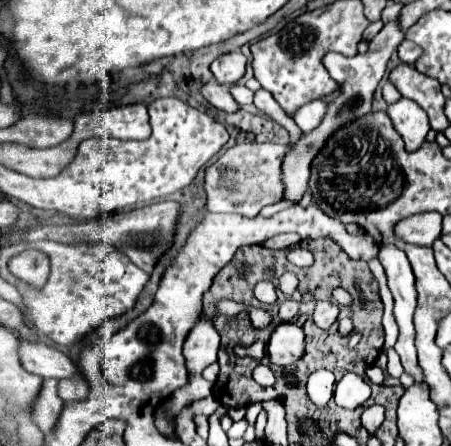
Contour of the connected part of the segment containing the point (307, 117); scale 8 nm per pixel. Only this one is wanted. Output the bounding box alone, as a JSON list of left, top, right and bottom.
[295,100,327,132]

